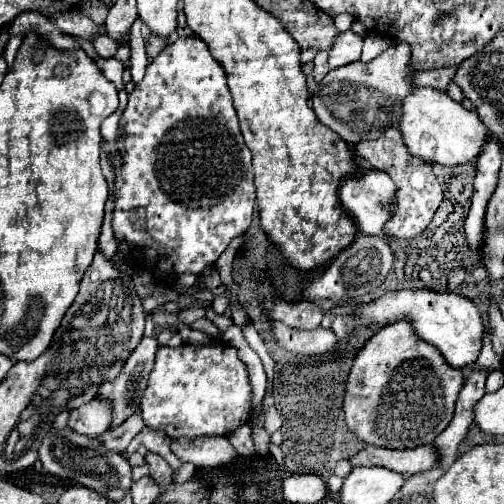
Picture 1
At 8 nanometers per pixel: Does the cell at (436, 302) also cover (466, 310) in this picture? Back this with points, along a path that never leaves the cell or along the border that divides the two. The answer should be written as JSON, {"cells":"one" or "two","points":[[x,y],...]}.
{"cells":"one","points":[[451,302]]}

